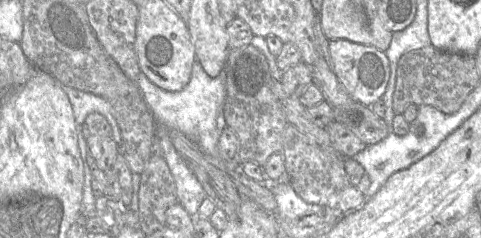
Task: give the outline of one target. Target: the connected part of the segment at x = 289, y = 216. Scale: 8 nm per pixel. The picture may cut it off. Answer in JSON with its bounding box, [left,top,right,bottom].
[263,179,323,222]

